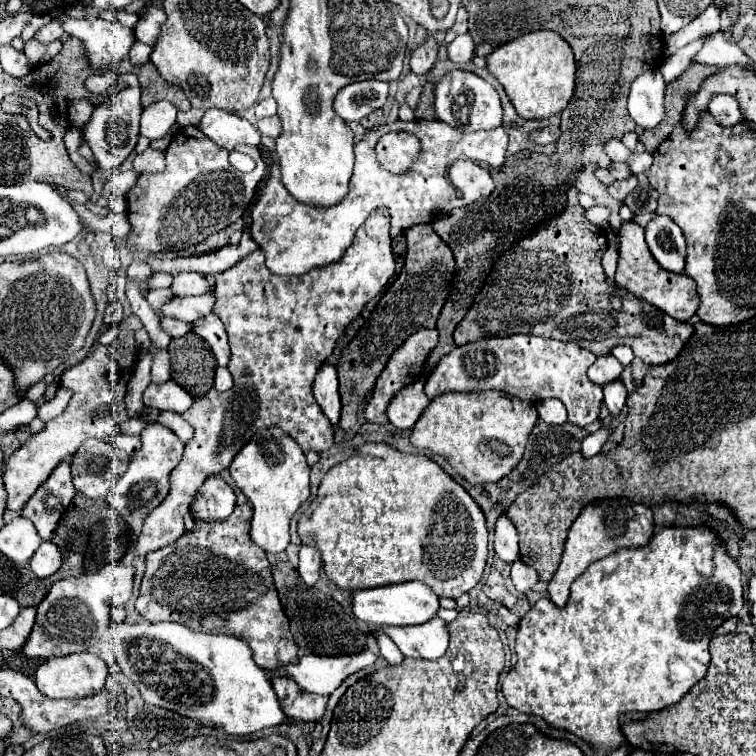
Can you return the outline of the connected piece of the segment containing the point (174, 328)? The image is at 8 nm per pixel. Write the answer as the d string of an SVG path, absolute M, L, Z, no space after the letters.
M162 318L162 326L172 338L180 338L192 330L192 324L186 324L186 322L180 322L174 318Z

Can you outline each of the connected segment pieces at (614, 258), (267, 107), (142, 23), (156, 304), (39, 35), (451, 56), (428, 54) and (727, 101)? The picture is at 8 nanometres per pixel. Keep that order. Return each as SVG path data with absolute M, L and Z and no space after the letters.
M610 244L610 246L608 246L608 250L604 252L604 258L602 258L602 266L604 266L604 272L606 272L608 284L614 284L616 264L618 264L618 250L616 250L616 248Z
M264 98L260 104L258 104L258 118L266 118L266 116L274 116L276 114L276 104L274 104L274 98Z
M156 6L144 8L144 12L138 14L138 22L134 28L136 40L154 46L158 36L160 36L160 28L164 22L166 22L166 14L162 8L156 8Z
M160 288L160 290L150 290L148 292L148 296L146 296L146 300L148 300L148 304L154 308L154 310L158 310L164 302L168 302L172 298L172 292L170 292L170 288Z
M50 22L50 24L42 26L42 28L34 34L34 38L36 38L38 42L42 42L42 44L50 44L50 42L54 42L54 40L60 40L62 34L64 34L64 30L62 30L60 22Z
M470 34L456 36L456 38L446 46L446 54L448 54L448 60L450 60L450 62L456 62L456 64L462 64L462 62L472 60L472 56L474 56L474 42L472 42Z
M428 38L424 44L412 50L410 54L410 68L414 74L426 74L432 70L438 54L438 42L434 38Z
M718 94L712 96L710 100L710 114L716 118L718 124L722 126L734 126L738 122L742 122L742 112L740 106L736 102L736 98L728 96L728 94Z

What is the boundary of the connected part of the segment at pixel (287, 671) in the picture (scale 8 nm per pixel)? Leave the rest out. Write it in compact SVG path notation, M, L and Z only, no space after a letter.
M362 650L352 656L302 656L298 664L284 664L276 670L270 670L268 676L290 676L306 692L314 694L332 694L350 674L368 668L376 662L376 656L370 650Z

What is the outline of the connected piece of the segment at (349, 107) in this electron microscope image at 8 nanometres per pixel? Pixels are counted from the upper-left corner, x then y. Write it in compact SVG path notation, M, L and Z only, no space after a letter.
M364 80L344 86L334 98L334 112L346 122L360 120L384 106L388 98L388 82Z

